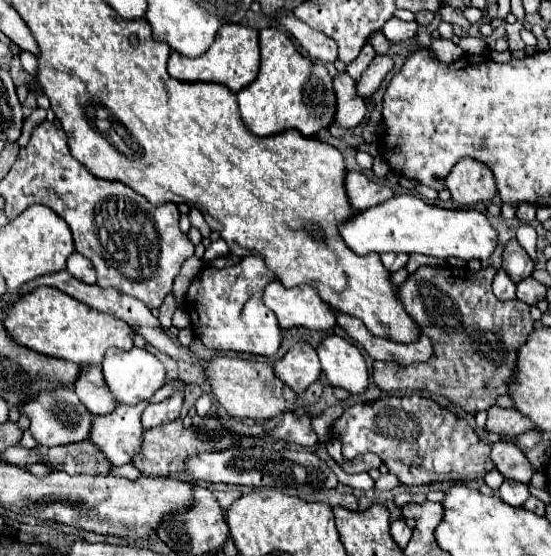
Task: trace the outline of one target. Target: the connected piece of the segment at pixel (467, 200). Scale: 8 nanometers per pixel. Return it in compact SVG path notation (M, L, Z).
M460 160L446 178L446 188L452 200L460 206L474 206L478 202L492 202L496 196L496 182L492 172L476 160Z

